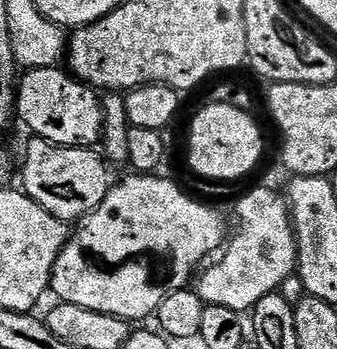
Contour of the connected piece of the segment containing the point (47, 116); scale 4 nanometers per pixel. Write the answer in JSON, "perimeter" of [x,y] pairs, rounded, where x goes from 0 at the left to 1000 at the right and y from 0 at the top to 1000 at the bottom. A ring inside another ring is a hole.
{"perimeter":[[[175,192],[83,198],[53,223],[50,335],[95,370],[101,390],[160,415],[267,427],[306,398],[306,278],[273,246]]]}

